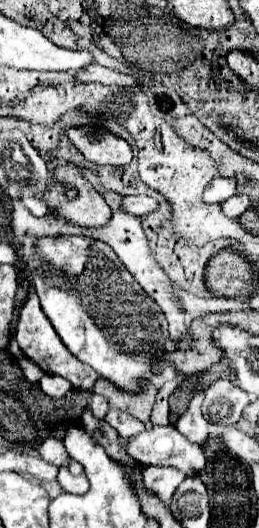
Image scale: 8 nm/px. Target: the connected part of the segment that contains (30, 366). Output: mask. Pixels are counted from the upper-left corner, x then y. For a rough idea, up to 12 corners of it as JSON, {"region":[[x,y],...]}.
{"region":[[17,355],[17,363],[31,383],[43,377],[35,363]]}

